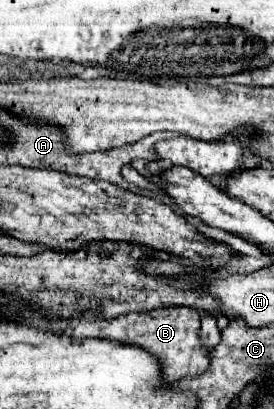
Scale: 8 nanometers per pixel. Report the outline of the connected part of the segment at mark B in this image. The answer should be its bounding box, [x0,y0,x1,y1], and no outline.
[73,307,209,387]

